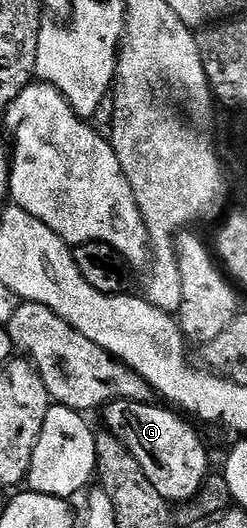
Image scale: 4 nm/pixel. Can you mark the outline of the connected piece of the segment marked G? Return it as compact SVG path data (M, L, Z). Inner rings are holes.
M113 398L103 408L103 426L130 449L134 461L142 465L150 485L158 489L162 498L172 505L189 502L200 494L210 474L208 451L199 433L191 427L193 424L183 414L164 405L152 406L151 402L131 403L129 399Z

